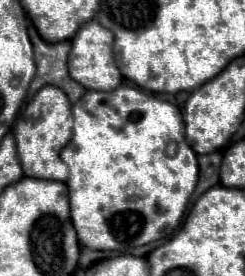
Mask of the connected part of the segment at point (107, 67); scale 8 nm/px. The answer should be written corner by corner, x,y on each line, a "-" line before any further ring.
96,19
84,23
78,29
78,33
74,35
72,51
68,55
68,73
84,89
114,91
114,87
118,87
122,83
122,75
120,75
120,69
118,69
118,65
114,61
114,53
112,53
112,41
114,41
114,33
108,31
106,27
102,27

